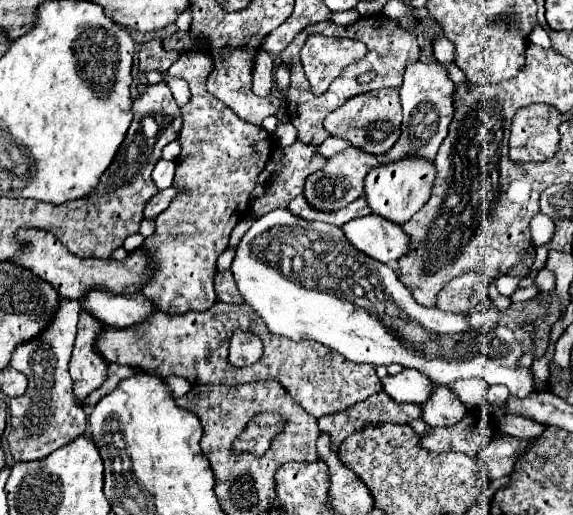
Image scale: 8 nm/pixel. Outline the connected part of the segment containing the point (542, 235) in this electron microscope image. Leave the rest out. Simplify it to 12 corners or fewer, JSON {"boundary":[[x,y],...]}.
{"boundary":[[546,214],[532,218],[536,246],[552,238],[552,220]]}

